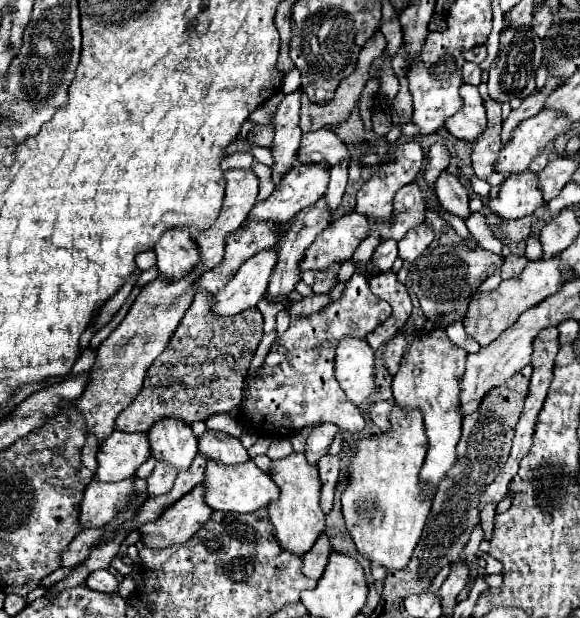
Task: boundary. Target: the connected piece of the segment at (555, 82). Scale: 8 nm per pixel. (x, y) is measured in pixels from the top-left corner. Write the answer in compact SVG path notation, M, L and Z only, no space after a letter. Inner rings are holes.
M548 75L548 79L546 79L546 83L544 83L542 89L532 91L526 99L522 99L522 103L520 103L518 109L512 109L510 117L508 117L508 119L504 121L504 125L502 125L502 143L510 141L510 133L518 127L520 121L524 121L524 119L528 119L528 117L532 117L532 115L538 115L538 113L542 111L546 97L548 97L554 89L558 89L560 83L562 83L560 77L550 77L550 75Z

